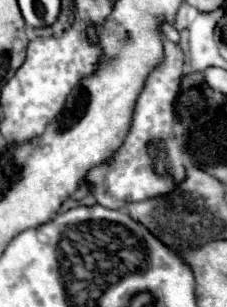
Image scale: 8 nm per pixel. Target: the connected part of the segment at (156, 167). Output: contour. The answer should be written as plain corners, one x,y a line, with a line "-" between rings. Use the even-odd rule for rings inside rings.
163,38
163,60
153,68
145,80
145,88
137,98
129,134
123,140
123,146
101,166
95,166
87,172
85,180
93,184
93,198
105,206
119,210
127,202
147,200
165,192
171,192
175,184
185,178
185,168
181,162
181,152
175,150
173,136
173,102
183,78
183,50
177,42

